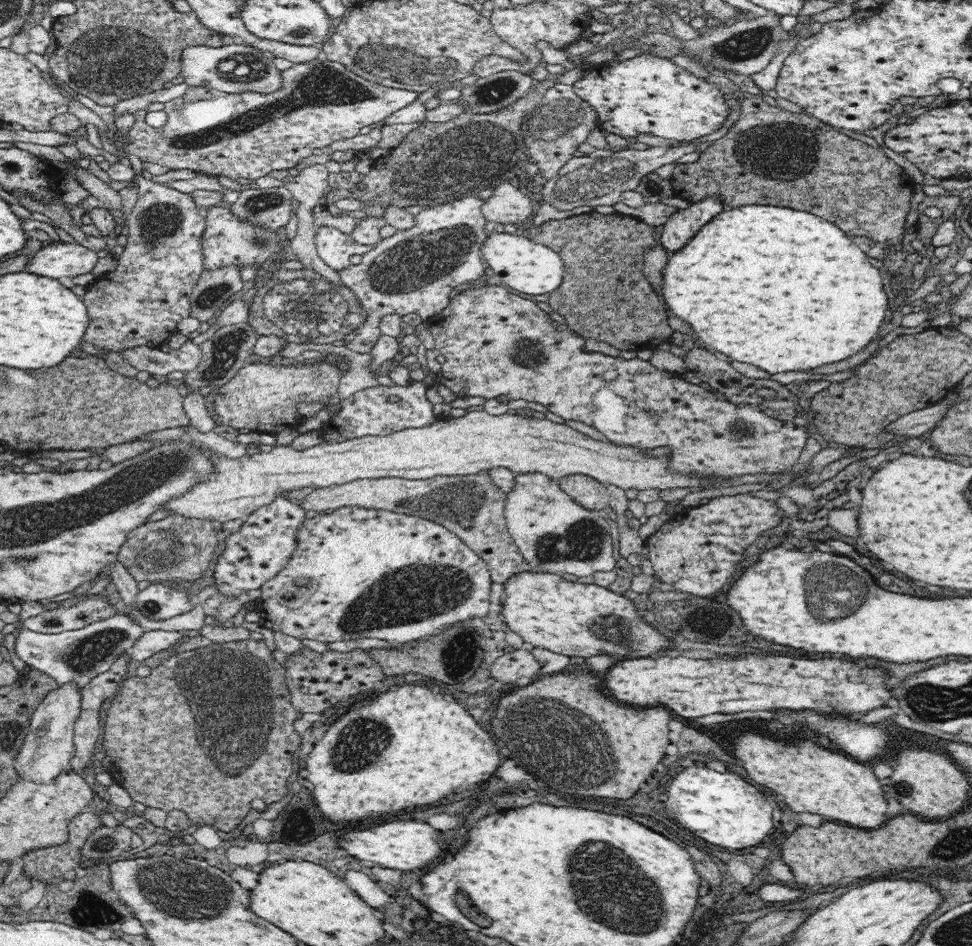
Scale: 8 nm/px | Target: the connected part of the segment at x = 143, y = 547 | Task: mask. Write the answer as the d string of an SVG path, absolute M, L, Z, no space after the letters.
M168 515L163 520L144 523L142 526L126 534L126 540L120 547L116 561L124 566L136 582L179 584L182 582L193 583L201 579L209 567L212 555L223 538L220 533L222 523L200 519L186 519L180 516Z

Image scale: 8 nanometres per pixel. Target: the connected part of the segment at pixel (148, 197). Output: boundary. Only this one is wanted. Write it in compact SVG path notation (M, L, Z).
M142 176L134 178L134 182L138 184L138 200L132 212L127 216L128 243L124 248L124 253L117 259L118 266L116 270L99 275L96 280L87 287L83 298L89 316L89 325L85 330L83 342L90 342L90 344L94 344L94 346L98 346L98 348L104 348L108 352L121 353L123 350L134 347L147 347L150 349L156 349L158 347L164 348L167 338L177 332L176 326L178 326L178 322L190 314L192 288L194 288L194 285L198 282L199 276L203 271L201 237L204 233L204 228L206 228L206 221L205 218L202 218L198 213L200 208L195 203L193 196L172 189L168 187L168 185L161 185L160 183L155 183L153 180L144 179Z

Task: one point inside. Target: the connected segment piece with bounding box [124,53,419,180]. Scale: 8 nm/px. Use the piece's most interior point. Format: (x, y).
(249, 135)

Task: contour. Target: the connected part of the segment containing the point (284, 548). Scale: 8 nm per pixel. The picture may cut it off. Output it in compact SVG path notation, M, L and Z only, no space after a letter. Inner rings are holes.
M284 497L277 498L267 506L258 508L243 520L238 532L224 538L225 545L216 561L214 586L222 595L240 596L260 589L266 582L274 580L287 568L290 557L297 547L297 534L306 520L306 511Z

